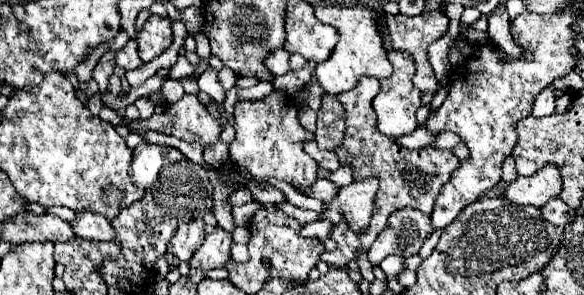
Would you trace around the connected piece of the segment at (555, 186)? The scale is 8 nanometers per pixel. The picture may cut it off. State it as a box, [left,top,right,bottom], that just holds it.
[503,164,561,208]

